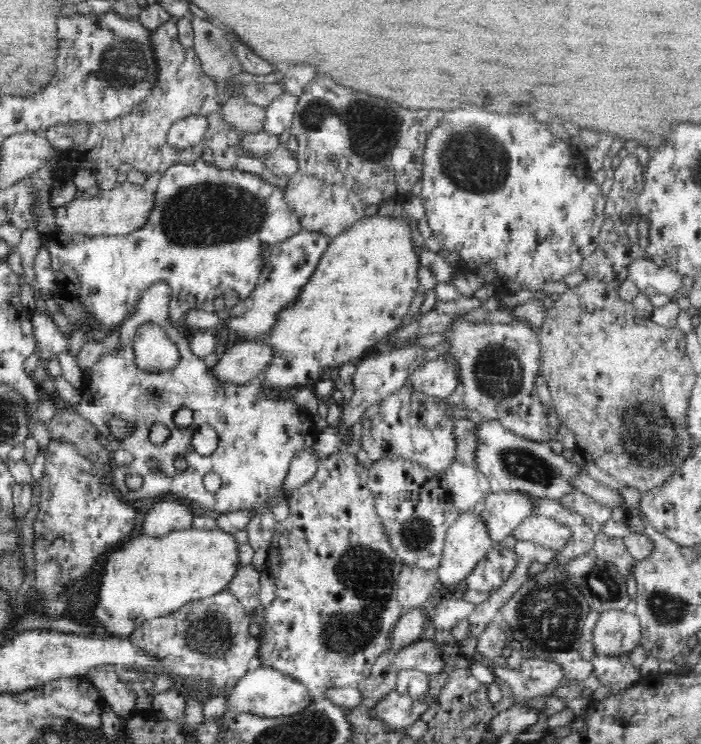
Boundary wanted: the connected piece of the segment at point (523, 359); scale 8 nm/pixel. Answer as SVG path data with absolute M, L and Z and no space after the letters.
M456 320L455 325L446 328L444 342L448 344L448 352L441 355L442 361L448 361L454 365L454 373L458 379L457 386L462 388L464 395L460 402L468 411L480 412L484 418L498 420L504 427L517 436L526 438L531 442L548 444L552 433L547 422L547 407L542 403L536 390L536 372L538 362L536 358L541 356L541 344L538 331L523 320L514 320L508 324L476 324L466 320Z

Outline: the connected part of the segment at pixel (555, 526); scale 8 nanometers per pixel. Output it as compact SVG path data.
M530 515L510 532L518 541L530 541L540 547L561 551L570 542L570 528L564 526L557 518L544 515Z

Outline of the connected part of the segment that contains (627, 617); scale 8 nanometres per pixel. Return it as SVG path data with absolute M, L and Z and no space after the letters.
M625 610L601 611L593 630L595 653L618 659L626 656L640 644L639 616Z

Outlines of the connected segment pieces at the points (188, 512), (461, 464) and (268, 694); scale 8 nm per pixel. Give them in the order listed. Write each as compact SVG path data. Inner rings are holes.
M157 501L145 514L143 534L161 537L175 530L186 530L193 526L195 514L197 511L187 502Z
M454 458L441 475L452 497L452 505L458 512L466 511L478 502L484 502L491 493L488 479L478 468L458 458Z
M265 667L250 670L226 693L226 707L234 712L259 715L266 718L290 717L306 709L312 694L294 678Z

